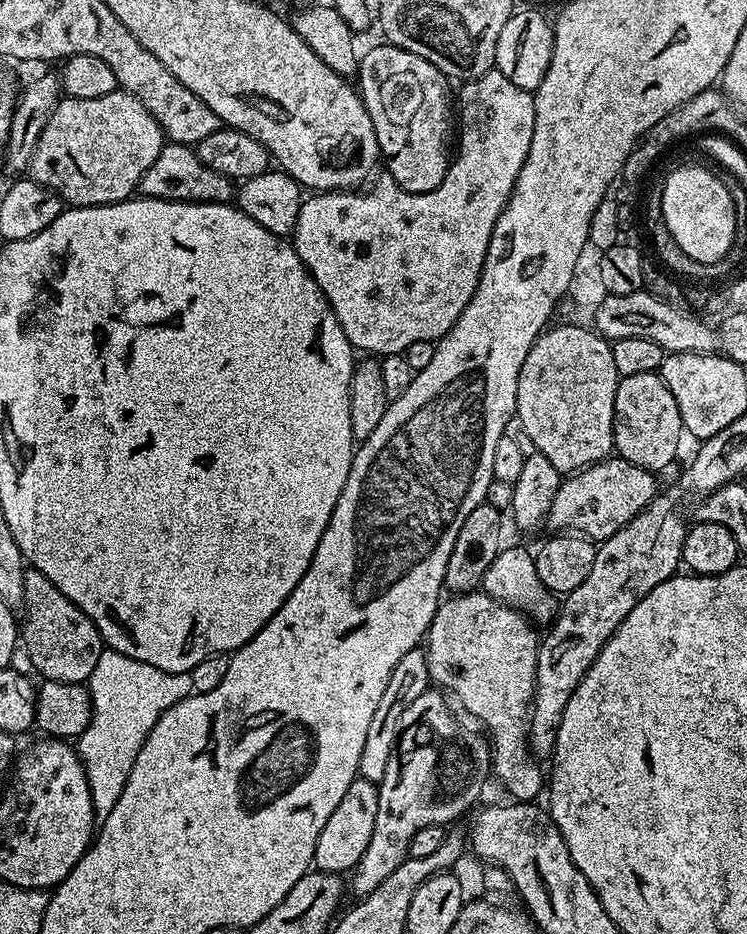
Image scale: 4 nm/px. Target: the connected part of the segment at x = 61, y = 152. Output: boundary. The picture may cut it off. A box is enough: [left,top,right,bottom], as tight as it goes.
[30,90,166,208]

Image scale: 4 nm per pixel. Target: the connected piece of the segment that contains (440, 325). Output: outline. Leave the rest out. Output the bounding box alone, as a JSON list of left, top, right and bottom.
[290,70,534,358]

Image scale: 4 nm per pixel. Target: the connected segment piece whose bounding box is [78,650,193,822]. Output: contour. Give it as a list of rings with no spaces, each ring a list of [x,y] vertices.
[[[111,650],[100,653],[98,666],[94,666],[86,683],[88,691],[92,694],[92,717],[86,730],[78,738],[78,751],[82,766],[86,770],[86,782],[90,786],[92,809],[96,812],[97,821],[102,822],[110,814],[110,810],[114,810],[114,802],[118,802],[122,795],[122,786],[126,786],[126,778],[130,778],[134,758],[138,758],[138,750],[142,750],[150,730],[154,730],[160,715],[170,710],[170,706],[174,706],[179,700],[193,695],[193,691],[190,672],[158,670],[158,666],[138,662],[126,654]]]

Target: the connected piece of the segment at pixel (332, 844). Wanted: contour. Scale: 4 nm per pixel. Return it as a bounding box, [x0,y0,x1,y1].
[312,778,379,874]

